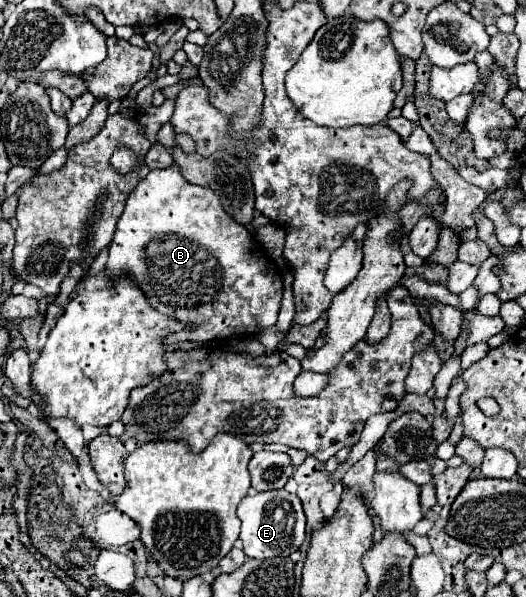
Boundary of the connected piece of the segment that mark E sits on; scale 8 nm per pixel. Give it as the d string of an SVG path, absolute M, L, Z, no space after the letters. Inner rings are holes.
M285 490L255 492L241 500L237 508L241 524L239 540L243 542L243 552L255 560L267 560L275 556L291 556L305 542L305 514L301 500Z

